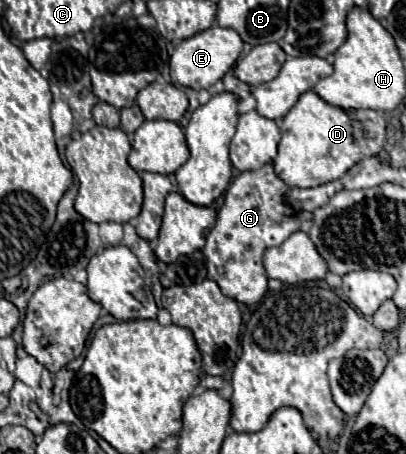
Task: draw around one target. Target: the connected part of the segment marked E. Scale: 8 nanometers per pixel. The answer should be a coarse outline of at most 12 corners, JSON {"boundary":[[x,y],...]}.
{"boundary":[[213,24],[183,40],[171,78],[201,90],[237,62],[243,40]]}

